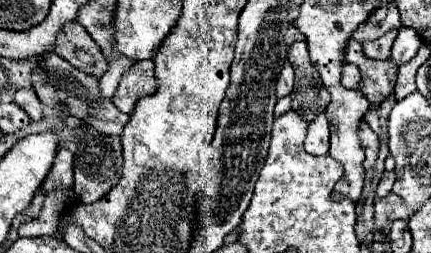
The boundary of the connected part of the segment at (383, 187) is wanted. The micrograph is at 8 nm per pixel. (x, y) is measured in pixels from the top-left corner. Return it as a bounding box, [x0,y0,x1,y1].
[376,171,394,197]

